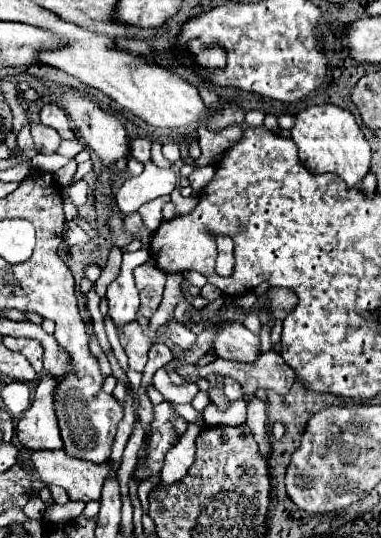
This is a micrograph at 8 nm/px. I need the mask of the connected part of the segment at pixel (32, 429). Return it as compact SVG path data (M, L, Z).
M44 371L38 379L32 405L18 421L18 439L28 449L62 449L60 429L54 411L54 389L58 377Z

